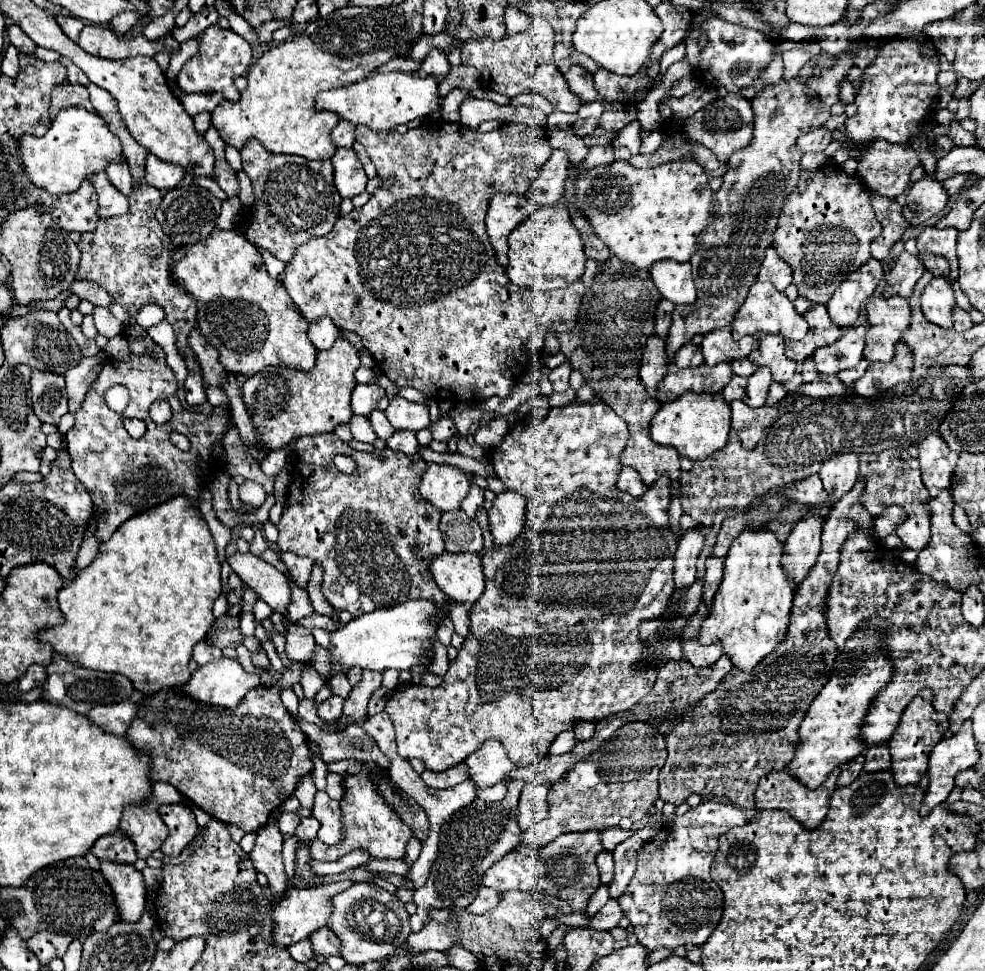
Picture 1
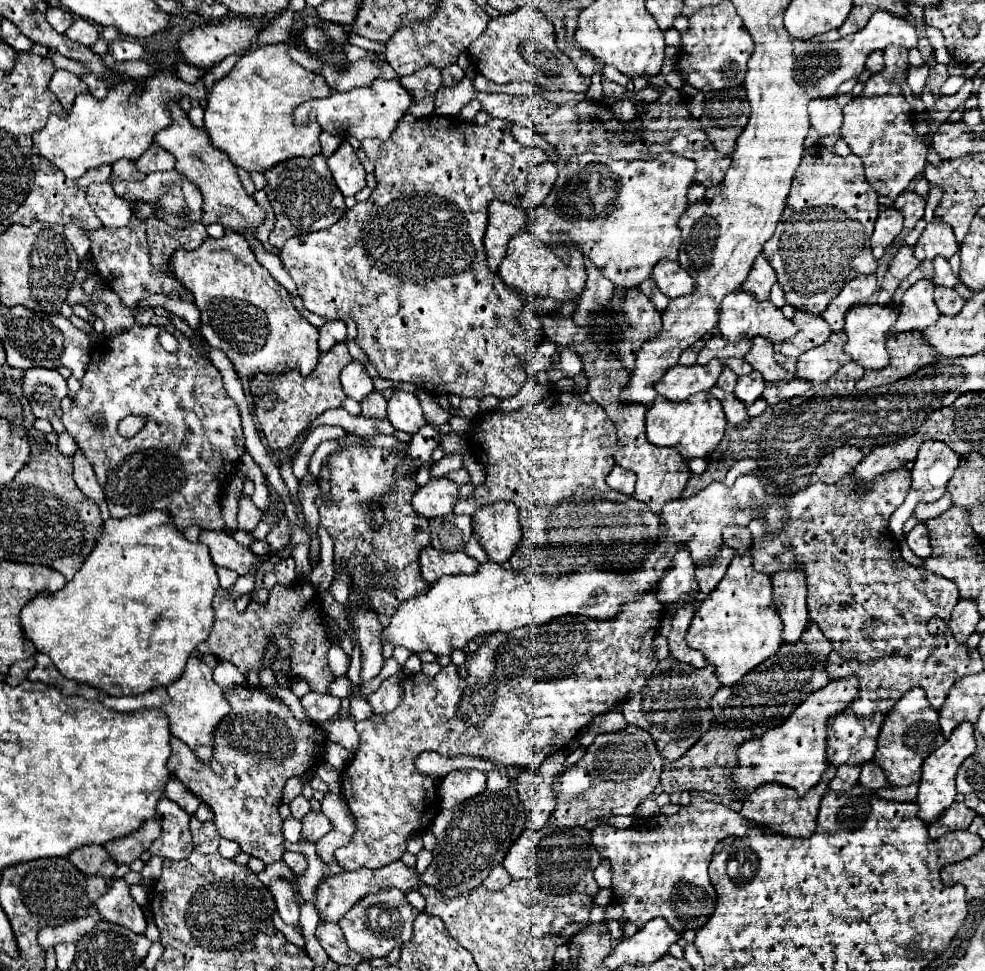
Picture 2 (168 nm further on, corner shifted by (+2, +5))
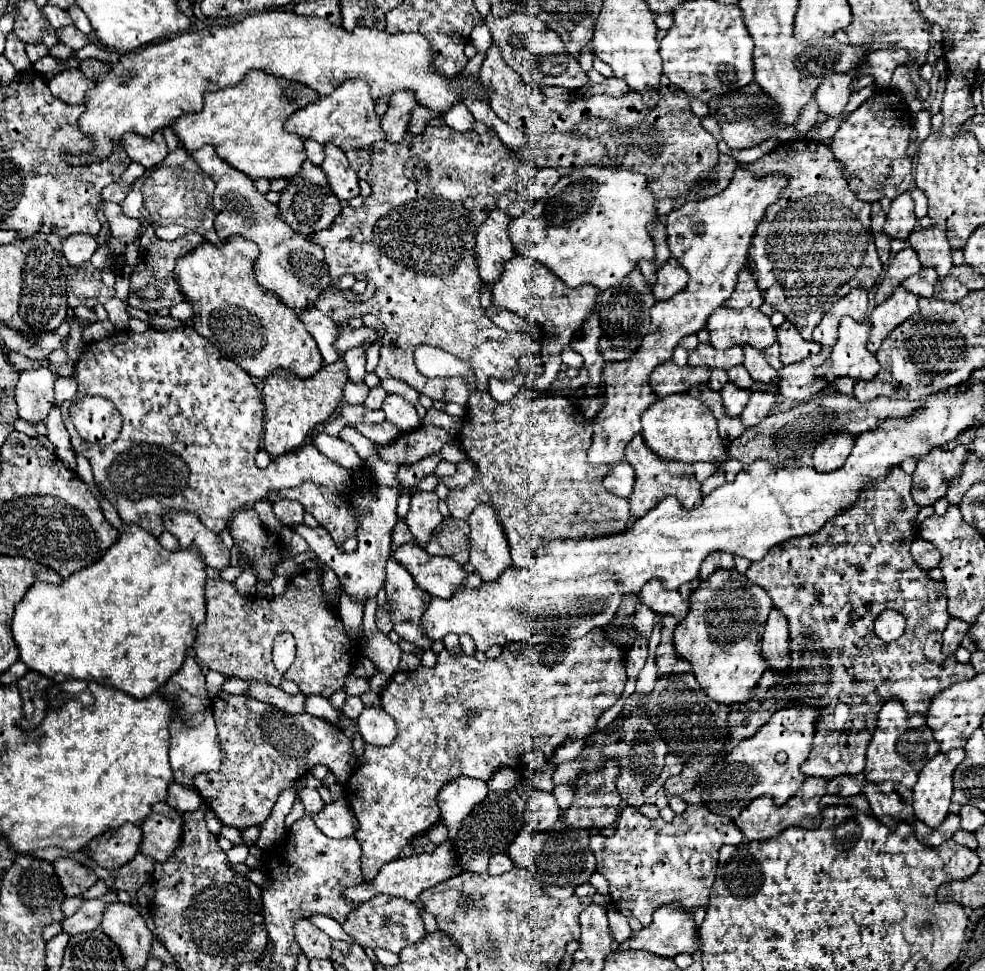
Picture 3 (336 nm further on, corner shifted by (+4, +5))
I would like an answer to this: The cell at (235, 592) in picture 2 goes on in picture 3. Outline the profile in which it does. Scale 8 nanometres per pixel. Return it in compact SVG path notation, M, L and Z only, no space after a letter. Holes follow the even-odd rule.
M281 499L277 503L273 503L273 511L275 515L283 521L283 525L297 525L297 523L303 523L303 515L305 515L305 509L299 501L289 501L289 499Z

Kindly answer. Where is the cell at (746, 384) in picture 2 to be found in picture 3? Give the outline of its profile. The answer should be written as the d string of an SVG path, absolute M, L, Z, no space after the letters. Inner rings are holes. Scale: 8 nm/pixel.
M727 383L727 385L721 389L725 413L727 413L729 417L737 417L737 415L743 411L743 407L747 405L749 395L751 395L751 391L745 391L745 389L735 387L733 383Z

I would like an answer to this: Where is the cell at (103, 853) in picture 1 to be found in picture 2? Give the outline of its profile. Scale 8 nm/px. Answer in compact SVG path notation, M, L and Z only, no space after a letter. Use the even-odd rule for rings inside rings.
M85 845L75 849L69 855L71 863L83 871L85 875L103 875L103 877L113 877L117 871L117 863L111 861L111 855L103 845Z

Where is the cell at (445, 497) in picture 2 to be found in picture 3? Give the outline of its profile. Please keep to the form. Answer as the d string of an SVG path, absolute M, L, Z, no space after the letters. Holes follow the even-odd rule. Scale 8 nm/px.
M415 491L411 497L411 507L405 517L405 523L419 547L425 547L429 543L433 529L443 521L443 515L437 511L437 501L439 499L435 493L423 491Z

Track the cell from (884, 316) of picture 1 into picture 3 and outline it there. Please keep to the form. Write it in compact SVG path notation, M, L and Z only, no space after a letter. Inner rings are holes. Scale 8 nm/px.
M843 317L831 357L817 367L815 377L823 379L825 383L833 383L841 377L851 377L855 381L873 379L879 371L879 363L875 355L867 351L869 331L869 323L855 323L851 317Z

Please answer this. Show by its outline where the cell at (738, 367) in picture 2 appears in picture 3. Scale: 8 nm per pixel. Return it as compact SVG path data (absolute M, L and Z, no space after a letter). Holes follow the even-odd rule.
M737 365L737 367L729 369L727 375L729 375L729 381L731 381L733 385L737 385L739 389L751 389L753 383L755 383L753 379L749 379L749 373L745 371L743 365Z

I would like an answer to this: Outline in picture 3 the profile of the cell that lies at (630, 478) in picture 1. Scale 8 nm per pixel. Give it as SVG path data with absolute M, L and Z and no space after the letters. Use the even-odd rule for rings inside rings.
M621 463L609 471L609 475L603 479L603 487L617 497L629 497L633 491L633 481L635 481L633 467L629 463Z

